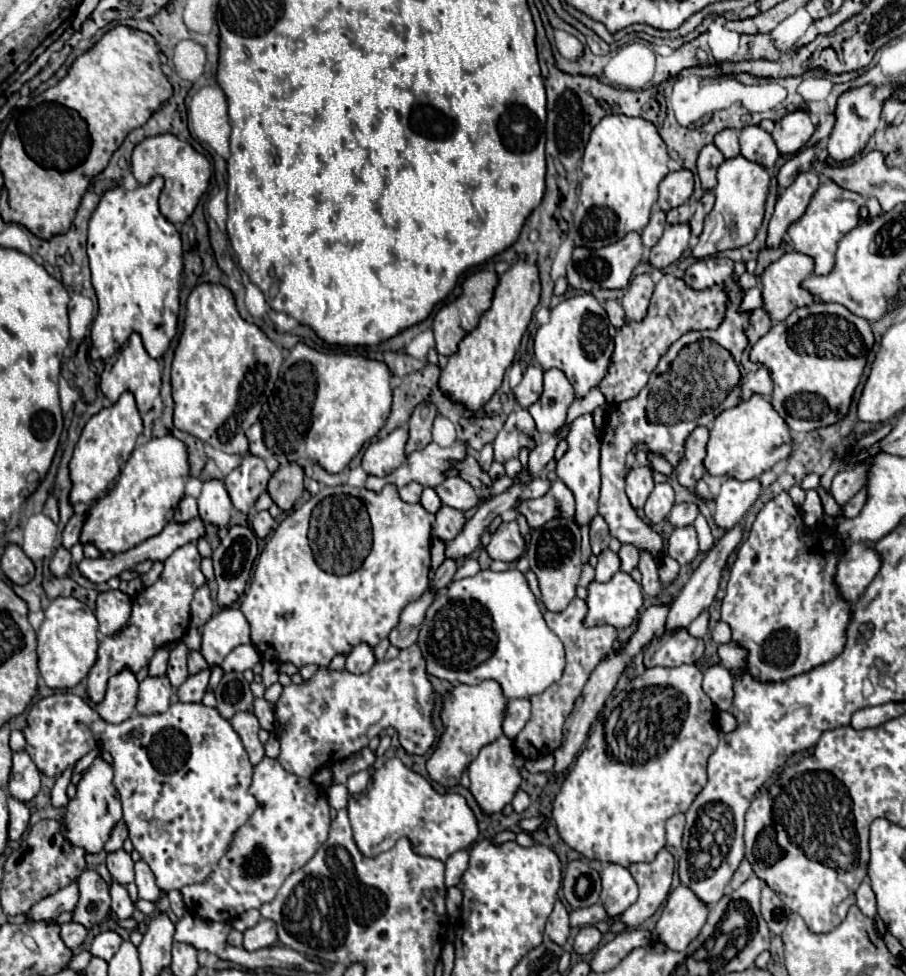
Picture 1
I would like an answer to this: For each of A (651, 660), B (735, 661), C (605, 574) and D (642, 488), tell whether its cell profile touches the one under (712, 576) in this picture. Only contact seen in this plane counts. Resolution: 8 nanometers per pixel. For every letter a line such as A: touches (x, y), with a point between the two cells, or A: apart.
A: touches (676, 629)
B: apart
C: apart
D: apart

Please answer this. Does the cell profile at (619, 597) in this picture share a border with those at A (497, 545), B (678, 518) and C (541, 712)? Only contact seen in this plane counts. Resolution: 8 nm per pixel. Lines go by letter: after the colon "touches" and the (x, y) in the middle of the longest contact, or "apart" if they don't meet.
A: apart
B: apart
C: touches (595, 625)

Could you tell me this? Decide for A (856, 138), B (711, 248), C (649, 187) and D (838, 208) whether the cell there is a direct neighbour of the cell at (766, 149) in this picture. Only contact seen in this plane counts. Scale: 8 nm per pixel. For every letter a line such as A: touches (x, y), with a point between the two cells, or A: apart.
A: apart
B: touches (754, 162)
C: apart
D: apart

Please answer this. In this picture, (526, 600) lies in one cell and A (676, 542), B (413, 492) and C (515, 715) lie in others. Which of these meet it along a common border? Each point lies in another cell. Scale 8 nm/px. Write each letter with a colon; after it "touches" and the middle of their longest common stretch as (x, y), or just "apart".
A: apart
B: apart
C: touches (519, 697)

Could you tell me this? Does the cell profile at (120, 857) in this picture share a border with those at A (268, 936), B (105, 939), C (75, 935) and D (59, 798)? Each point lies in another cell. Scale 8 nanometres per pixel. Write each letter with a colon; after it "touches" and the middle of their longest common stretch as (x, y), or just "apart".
A: apart
B: apart
C: apart
D: apart

